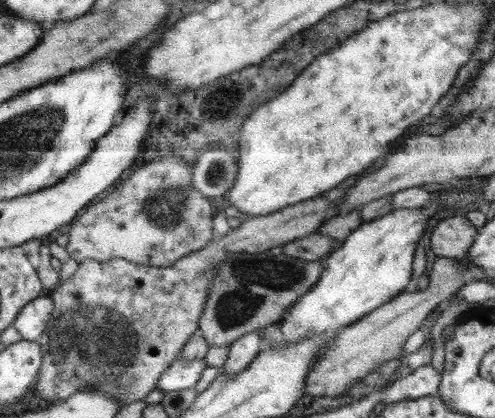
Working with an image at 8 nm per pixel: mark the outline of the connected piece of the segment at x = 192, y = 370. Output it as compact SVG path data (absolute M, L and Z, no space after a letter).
M177 357L160 374L158 386L165 393L195 387L206 367L205 359L192 359L188 361L188 359Z

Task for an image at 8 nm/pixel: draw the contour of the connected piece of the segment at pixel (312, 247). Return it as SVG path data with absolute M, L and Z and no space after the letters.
M316 232L311 235L293 240L282 246L279 251L287 256L304 260L305 262L315 262L320 258L328 258L330 248L339 241L332 236L322 236Z

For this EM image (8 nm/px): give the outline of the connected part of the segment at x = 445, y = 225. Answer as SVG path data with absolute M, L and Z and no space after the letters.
M453 216L436 222L430 245L436 258L466 259L477 236L476 228L466 217Z

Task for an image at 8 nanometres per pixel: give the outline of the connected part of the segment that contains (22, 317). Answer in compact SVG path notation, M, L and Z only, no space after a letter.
M42 296L28 303L15 320L12 327L24 340L36 341L47 329L52 312L55 311L54 302L49 297Z

